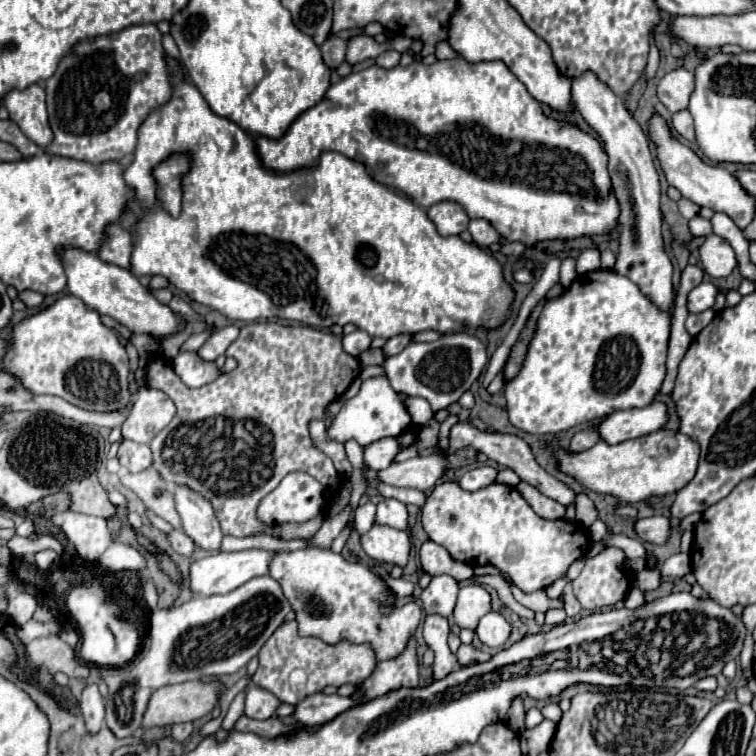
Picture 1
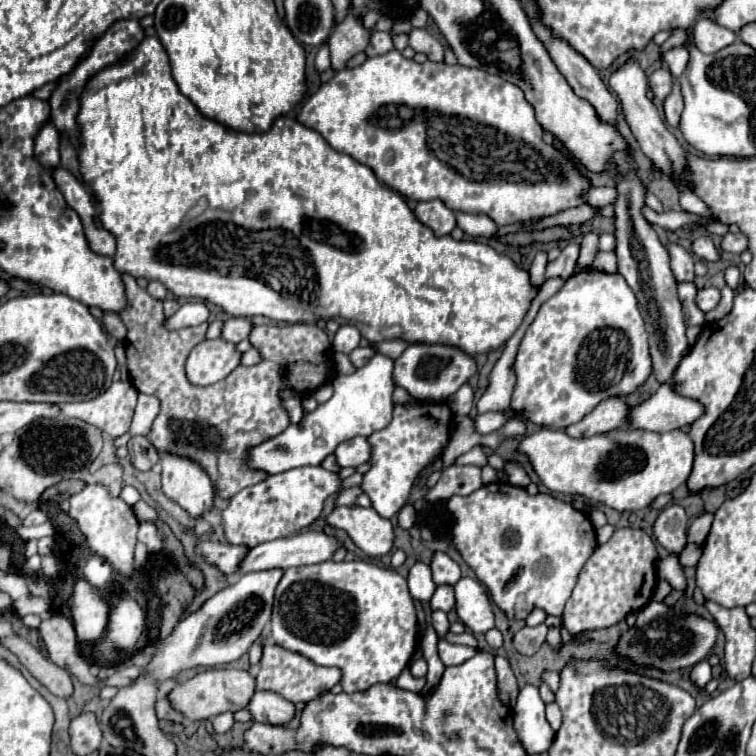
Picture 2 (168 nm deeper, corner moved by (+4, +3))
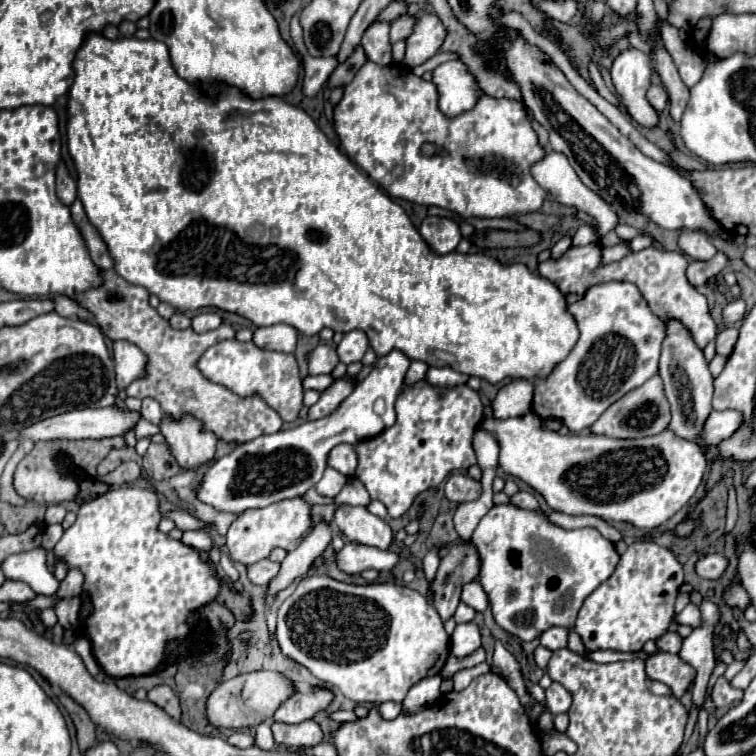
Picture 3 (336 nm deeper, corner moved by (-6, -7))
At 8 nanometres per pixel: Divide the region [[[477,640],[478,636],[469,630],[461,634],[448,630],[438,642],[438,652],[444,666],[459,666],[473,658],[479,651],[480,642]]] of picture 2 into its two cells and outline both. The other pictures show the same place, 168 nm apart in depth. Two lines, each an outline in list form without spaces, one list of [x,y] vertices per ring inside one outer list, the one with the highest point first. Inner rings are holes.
[[[448,630],[446,634],[443,635],[443,639],[447,642],[452,642],[452,644],[460,644],[465,646],[479,647],[480,642],[478,636],[473,635],[469,630],[463,631],[461,634],[455,634],[452,630]]]
[[[443,638],[438,642],[438,652],[444,666],[459,666],[470,658],[473,658],[479,651],[478,647],[452,644]]]

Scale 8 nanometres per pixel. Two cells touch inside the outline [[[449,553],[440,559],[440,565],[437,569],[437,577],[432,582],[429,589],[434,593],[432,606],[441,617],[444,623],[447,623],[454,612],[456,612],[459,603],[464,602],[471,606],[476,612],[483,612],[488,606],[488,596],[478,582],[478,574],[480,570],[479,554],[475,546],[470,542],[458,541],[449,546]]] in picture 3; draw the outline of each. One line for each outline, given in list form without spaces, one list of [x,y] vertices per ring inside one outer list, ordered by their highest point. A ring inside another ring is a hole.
[[[458,541],[449,546],[449,553],[440,559],[437,577],[429,589],[434,593],[432,606],[447,623],[461,603],[460,591],[464,583],[478,581],[479,554],[470,542]]]
[[[478,581],[464,583],[460,591],[460,600],[471,606],[476,612],[483,612],[488,606],[488,596]]]

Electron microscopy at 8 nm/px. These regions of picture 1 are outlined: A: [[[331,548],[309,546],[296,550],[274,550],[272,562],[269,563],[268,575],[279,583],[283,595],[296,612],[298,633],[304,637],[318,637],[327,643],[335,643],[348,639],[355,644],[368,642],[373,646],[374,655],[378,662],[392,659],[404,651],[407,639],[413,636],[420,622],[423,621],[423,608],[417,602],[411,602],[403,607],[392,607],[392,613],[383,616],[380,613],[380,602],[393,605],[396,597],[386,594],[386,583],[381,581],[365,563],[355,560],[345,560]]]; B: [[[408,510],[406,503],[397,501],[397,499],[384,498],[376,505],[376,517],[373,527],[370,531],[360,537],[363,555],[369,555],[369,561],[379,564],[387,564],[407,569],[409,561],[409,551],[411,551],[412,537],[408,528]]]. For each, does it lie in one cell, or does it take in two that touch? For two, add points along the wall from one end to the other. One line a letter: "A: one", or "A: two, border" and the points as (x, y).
A: one
B: two, border (374, 524), (384, 524), (400, 530), (408, 530)

